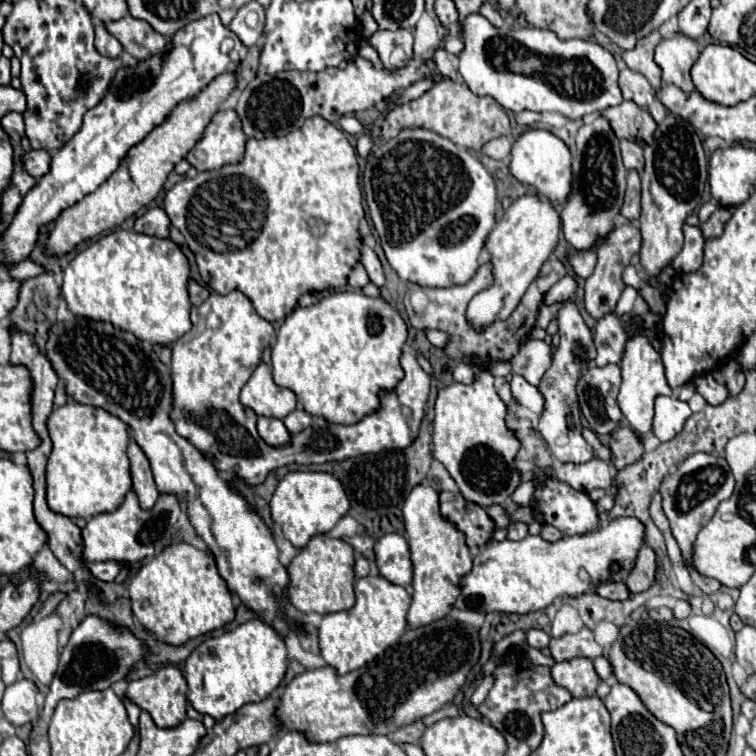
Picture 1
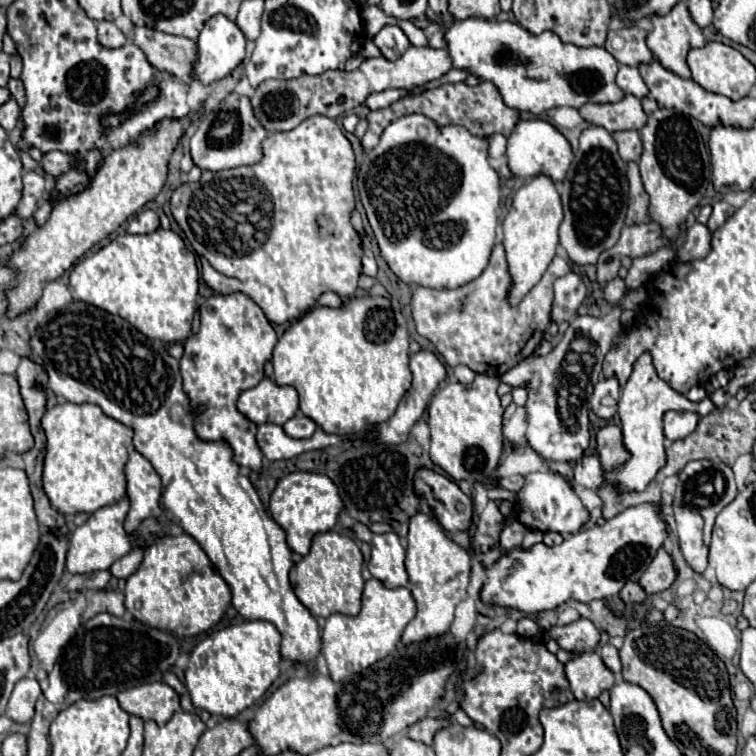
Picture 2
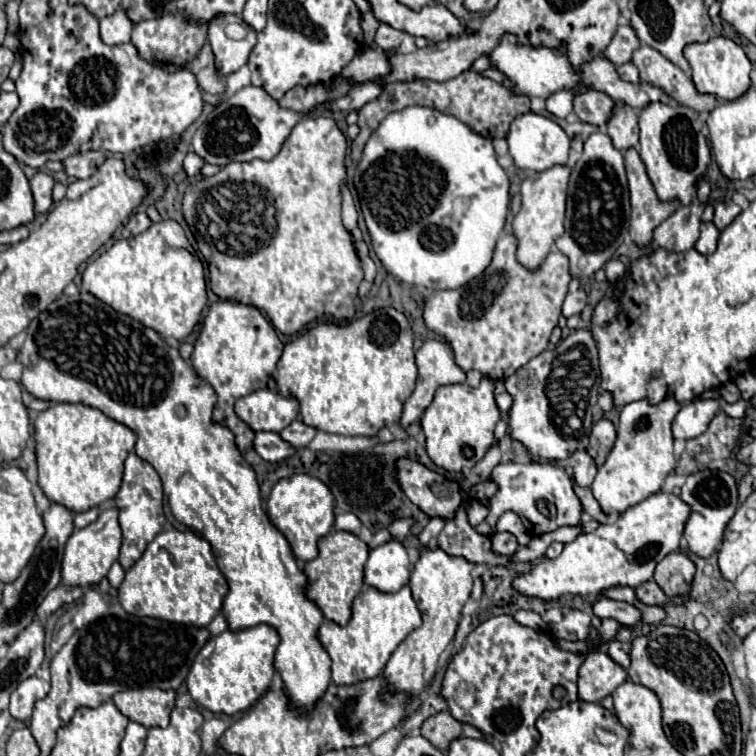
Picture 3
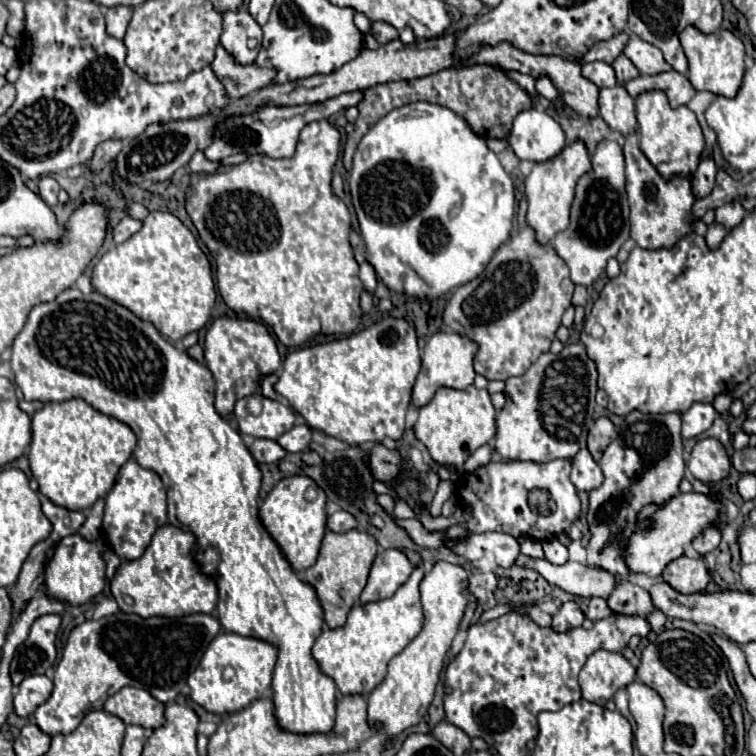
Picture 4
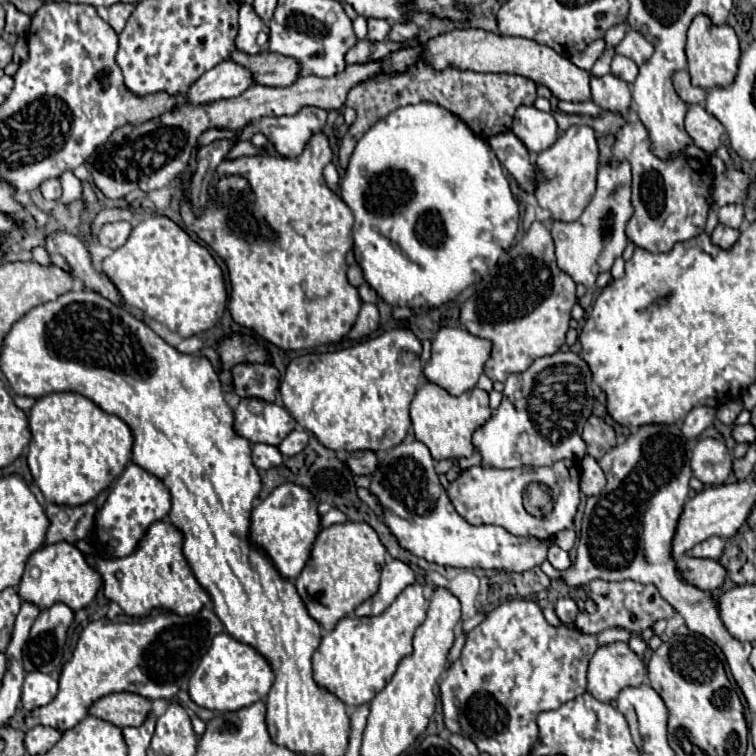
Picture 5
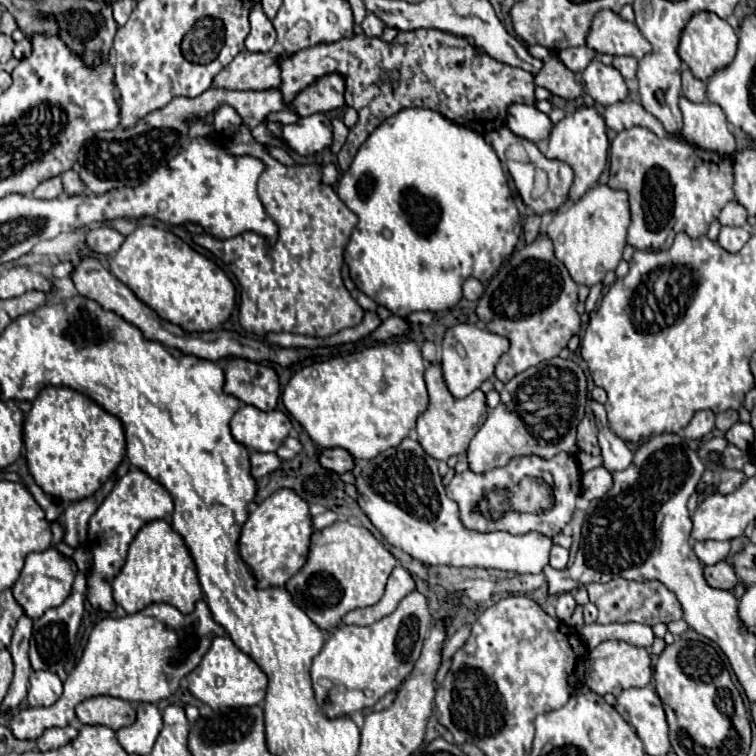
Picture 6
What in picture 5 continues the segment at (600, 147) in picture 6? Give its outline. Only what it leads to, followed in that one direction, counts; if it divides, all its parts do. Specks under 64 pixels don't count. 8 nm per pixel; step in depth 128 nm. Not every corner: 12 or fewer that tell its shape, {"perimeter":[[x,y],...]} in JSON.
{"perimeter":[[570,126],[538,154],[536,200],[578,220],[594,196],[600,148]]}

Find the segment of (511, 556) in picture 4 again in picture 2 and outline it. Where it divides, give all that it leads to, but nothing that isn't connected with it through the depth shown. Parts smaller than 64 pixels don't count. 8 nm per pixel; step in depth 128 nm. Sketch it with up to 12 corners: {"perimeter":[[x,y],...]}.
{"perimeter":[[518,520],[504,526],[500,546],[508,550],[522,544],[524,528]]}

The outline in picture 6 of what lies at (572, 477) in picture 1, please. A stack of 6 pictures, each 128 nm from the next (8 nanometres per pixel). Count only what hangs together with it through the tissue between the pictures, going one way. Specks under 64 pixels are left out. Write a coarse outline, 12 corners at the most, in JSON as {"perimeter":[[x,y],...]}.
{"perimeter":[[606,468],[584,474],[582,496],[602,498],[612,488],[612,474]]}

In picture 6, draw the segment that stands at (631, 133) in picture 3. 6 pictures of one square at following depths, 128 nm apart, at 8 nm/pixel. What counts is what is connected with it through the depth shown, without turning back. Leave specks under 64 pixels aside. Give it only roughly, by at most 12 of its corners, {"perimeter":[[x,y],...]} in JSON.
{"perimeter":[[594,58],[582,72],[586,92],[604,106],[626,100],[614,66]]}

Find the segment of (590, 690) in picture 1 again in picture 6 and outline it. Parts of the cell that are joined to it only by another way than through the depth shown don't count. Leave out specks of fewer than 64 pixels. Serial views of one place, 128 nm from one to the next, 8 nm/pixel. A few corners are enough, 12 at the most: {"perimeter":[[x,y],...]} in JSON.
{"perimeter":[[606,640],[590,652],[586,686],[600,696],[648,686],[646,648]]}

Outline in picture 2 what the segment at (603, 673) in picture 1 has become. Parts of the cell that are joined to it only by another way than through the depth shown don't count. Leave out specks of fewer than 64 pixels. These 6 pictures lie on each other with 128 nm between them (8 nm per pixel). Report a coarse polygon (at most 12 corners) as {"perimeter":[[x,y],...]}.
{"perimeter":[[612,644],[600,648],[604,664],[622,682],[622,662],[618,648]]}

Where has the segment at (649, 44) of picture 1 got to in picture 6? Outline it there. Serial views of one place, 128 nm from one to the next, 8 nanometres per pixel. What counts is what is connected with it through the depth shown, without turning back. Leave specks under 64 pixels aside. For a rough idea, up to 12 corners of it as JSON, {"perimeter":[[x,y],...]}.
{"perimeter":[[586,46],[558,52],[562,64],[582,72],[598,54]]}

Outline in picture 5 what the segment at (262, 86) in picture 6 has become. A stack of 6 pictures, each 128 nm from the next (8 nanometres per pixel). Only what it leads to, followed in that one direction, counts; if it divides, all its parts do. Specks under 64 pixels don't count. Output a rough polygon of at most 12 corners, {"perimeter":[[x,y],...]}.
{"perimeter":[[234,60],[208,70],[196,84],[196,104],[240,96],[256,80]]}

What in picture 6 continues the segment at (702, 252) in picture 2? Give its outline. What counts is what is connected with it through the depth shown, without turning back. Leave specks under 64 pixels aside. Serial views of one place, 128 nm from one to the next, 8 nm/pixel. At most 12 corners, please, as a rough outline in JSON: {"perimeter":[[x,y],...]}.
{"perimeter":[[722,226],[718,244],[736,254],[748,242],[746,228]]}

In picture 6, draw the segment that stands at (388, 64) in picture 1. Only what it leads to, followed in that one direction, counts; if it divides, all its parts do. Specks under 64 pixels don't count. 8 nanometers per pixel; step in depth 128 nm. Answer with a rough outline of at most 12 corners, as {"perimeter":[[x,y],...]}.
{"perimeter":[[366,14],[360,26],[366,36],[380,36],[382,20]]}

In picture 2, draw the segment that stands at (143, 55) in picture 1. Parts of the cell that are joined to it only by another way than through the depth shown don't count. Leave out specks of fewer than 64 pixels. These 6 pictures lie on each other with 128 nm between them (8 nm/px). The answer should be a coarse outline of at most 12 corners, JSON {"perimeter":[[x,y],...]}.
{"perimeter":[[134,28],[154,68],[196,82],[196,40]]}

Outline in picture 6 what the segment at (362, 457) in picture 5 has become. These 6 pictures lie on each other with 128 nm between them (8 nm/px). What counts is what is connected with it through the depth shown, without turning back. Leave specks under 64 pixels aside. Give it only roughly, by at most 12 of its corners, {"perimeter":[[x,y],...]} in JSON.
{"perimeter":[[320,448],[318,462],[338,474],[354,466],[342,448]]}

